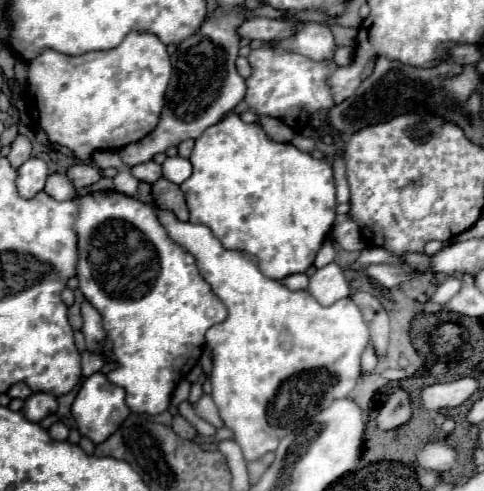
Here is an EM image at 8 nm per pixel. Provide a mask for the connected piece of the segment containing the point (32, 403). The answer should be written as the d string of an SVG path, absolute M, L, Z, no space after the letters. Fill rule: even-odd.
M32 393L26 401L24 401L24 407L22 407L22 413L26 419L38 423L42 421L46 415L52 415L56 413L58 409L58 403L56 403L56 397L50 395L50 393Z

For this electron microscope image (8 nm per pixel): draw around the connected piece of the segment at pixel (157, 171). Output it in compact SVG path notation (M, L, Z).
M148 161L148 163L142 163L138 167L132 167L132 175L140 181L146 181L146 183L156 183L160 177L162 177L162 167L154 161Z

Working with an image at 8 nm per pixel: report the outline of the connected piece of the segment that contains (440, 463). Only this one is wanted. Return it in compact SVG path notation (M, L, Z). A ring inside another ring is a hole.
M426 443L418 451L416 461L430 471L448 471L456 465L456 451L448 443Z

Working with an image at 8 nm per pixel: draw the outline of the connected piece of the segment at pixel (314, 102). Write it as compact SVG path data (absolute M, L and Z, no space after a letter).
M266 41L264 47L252 49L246 57L252 75L246 79L246 97L248 109L260 117L276 117L292 129L306 125L314 113L330 111L334 107L332 91L328 85L330 75L338 69L334 59L330 61L312 61L300 53L280 47L280 41Z

